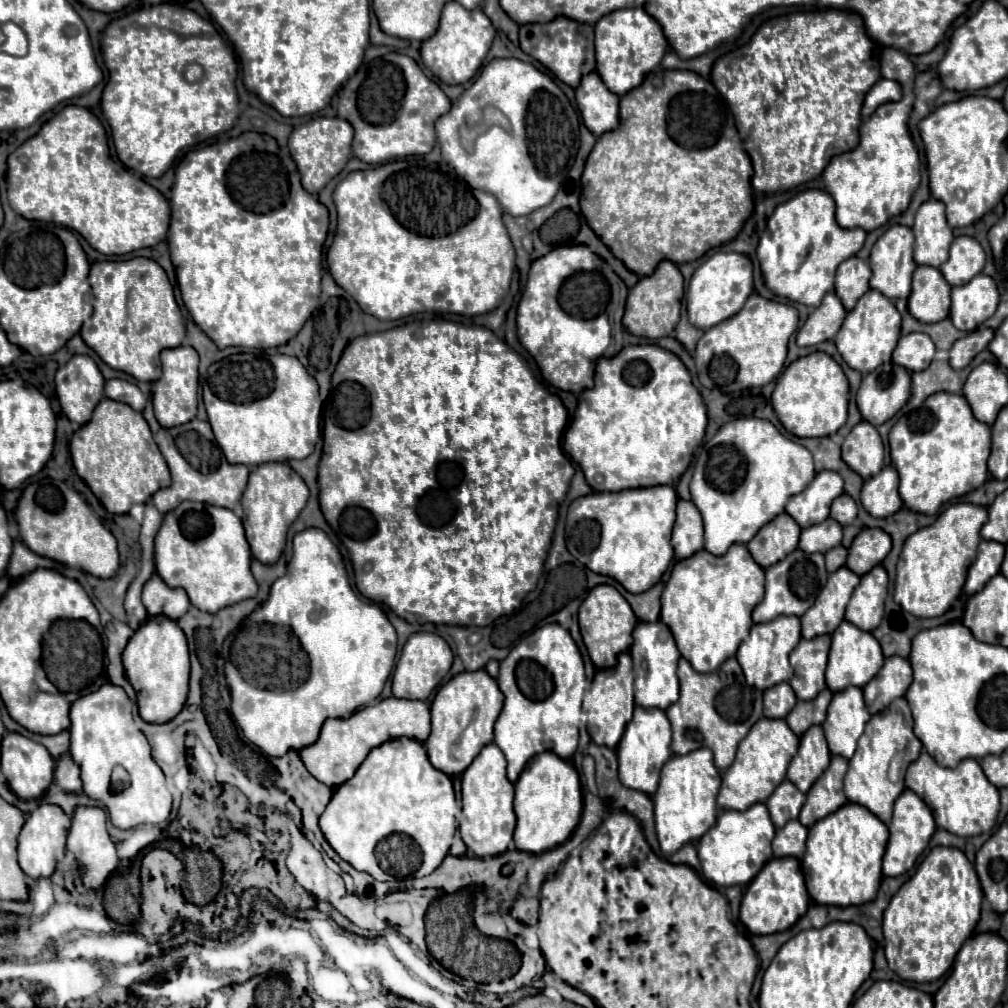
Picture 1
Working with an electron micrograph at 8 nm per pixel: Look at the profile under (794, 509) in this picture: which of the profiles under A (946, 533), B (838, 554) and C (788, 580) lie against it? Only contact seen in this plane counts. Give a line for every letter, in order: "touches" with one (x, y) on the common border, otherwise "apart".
A: apart
B: apart
C: apart

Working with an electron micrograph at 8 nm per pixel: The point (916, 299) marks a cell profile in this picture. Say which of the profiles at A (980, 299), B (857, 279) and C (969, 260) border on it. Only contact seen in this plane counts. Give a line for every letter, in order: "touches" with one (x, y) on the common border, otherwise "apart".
A: touches (950, 301)
B: apart
C: touches (944, 277)

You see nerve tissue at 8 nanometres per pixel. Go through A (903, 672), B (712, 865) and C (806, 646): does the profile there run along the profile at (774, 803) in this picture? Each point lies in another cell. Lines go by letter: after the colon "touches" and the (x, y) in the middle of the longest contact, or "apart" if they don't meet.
A: apart
B: touches (769, 815)
C: apart

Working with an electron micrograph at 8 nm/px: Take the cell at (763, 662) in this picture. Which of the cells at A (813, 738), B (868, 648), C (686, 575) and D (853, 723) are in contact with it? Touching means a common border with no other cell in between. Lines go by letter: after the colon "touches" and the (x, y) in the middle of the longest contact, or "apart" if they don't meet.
A: apart
B: apart
C: touches (743, 639)
D: apart

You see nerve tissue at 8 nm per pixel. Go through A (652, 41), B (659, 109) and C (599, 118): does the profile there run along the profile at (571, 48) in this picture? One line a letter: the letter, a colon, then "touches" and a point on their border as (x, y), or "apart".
A: touches (594, 46)
B: apart
C: touches (584, 75)

